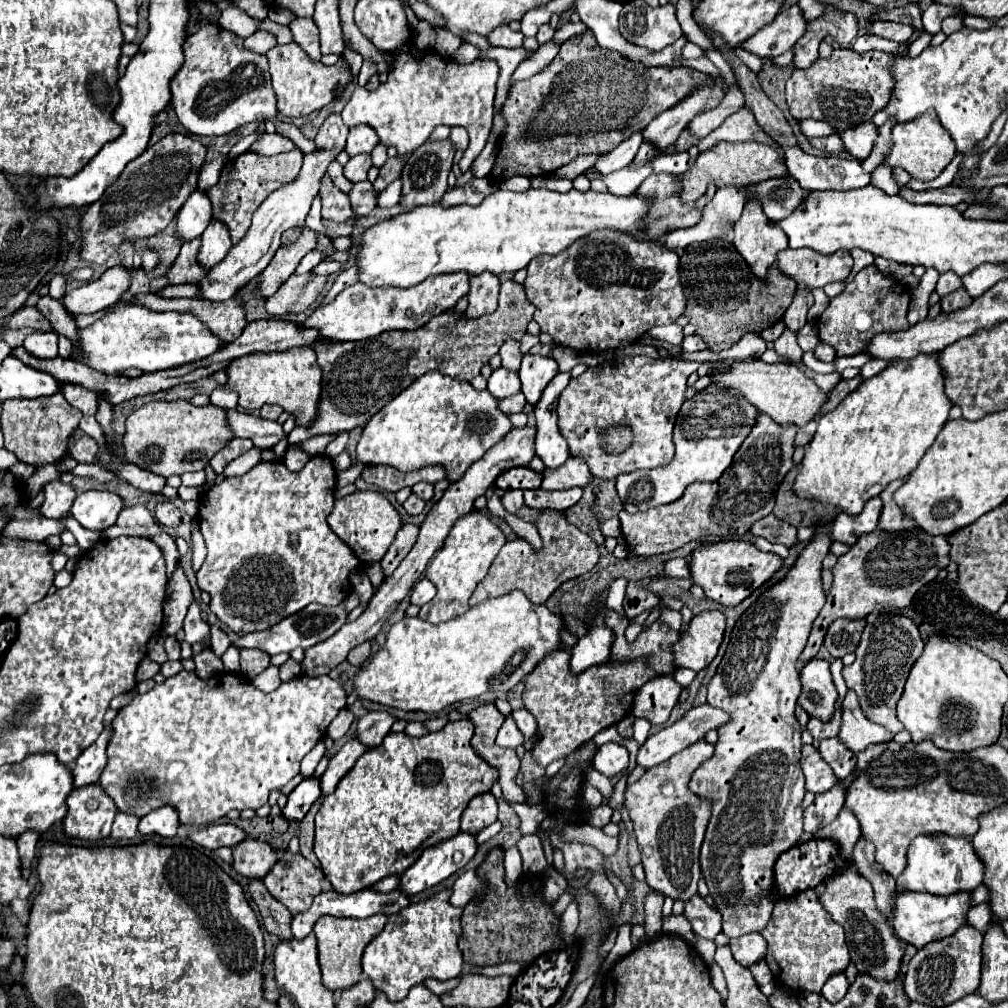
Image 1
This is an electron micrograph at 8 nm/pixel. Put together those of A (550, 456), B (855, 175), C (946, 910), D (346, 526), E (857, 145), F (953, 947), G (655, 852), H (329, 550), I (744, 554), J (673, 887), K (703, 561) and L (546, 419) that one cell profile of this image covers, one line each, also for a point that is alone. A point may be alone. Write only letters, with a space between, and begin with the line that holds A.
A L
B
C
D
E
F
G J
H
I K

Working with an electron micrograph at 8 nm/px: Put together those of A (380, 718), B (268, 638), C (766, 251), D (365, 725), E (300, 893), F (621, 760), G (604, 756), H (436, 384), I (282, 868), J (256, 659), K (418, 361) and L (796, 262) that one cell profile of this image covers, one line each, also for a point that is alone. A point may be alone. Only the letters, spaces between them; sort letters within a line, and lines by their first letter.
A D
B
C
E I
F G
H
J
K
L

